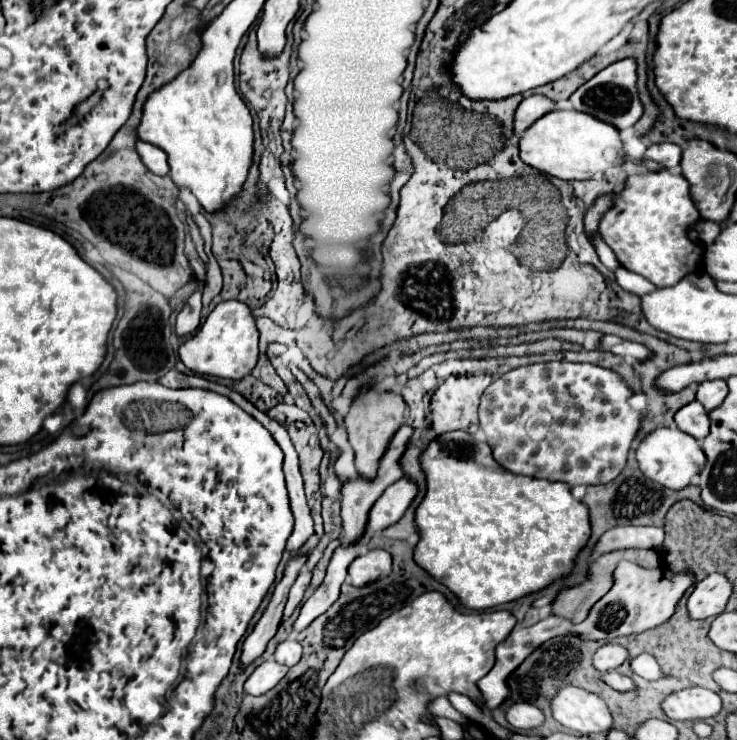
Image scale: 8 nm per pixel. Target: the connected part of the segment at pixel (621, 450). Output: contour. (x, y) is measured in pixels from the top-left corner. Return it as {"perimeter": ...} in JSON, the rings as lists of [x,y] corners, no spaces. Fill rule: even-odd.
{"perimeter":[[[566,360],[538,362],[506,372],[484,390],[478,408],[480,428],[486,434],[494,460],[512,474],[566,482],[568,486],[608,484],[624,470],[628,452],[634,448],[636,434],[642,426],[644,414],[630,408],[630,396],[634,396],[634,390],[610,368],[574,364]]]}

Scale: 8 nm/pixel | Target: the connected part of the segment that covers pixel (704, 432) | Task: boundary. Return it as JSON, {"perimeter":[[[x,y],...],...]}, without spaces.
{"perimeter":[[[698,400],[686,404],[684,408],[680,408],[674,416],[678,428],[690,436],[694,436],[696,440],[704,440],[704,436],[708,436],[708,412],[702,408],[702,404]]]}

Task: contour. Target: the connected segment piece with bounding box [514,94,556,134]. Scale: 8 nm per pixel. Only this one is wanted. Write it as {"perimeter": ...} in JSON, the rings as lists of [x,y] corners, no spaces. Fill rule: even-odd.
{"perimeter":[[[534,94],[534,96],[528,96],[520,102],[518,110],[516,110],[516,118],[514,118],[514,130],[516,132],[524,132],[528,130],[538,118],[542,118],[546,112],[552,112],[556,110],[556,102],[550,100],[548,96],[540,96],[540,94]]]}

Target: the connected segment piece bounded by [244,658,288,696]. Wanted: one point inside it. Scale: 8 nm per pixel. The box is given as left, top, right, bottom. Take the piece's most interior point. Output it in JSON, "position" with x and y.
{"position":[263,679]}

